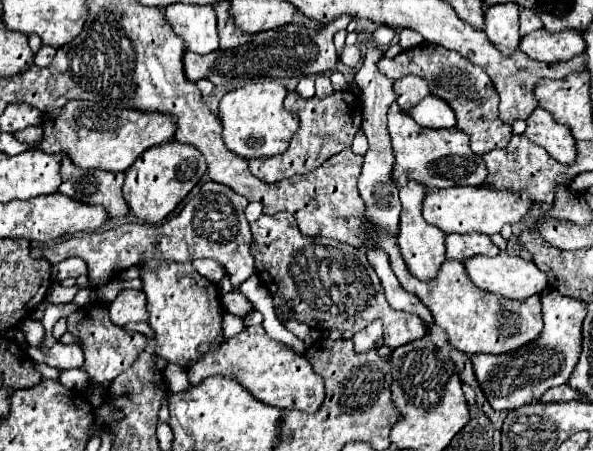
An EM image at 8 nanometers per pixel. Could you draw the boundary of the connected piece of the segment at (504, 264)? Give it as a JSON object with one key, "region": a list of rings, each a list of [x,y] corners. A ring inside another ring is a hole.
{"region":[[[500,252],[498,256],[490,258],[490,256],[474,256],[470,260],[464,260],[466,272],[470,274],[472,282],[486,290],[486,292],[494,292],[500,294],[504,298],[514,298],[514,300],[526,300],[534,294],[540,294],[542,290],[548,288],[548,276],[532,262],[532,260],[524,260],[518,256],[508,256],[506,252]]]}

